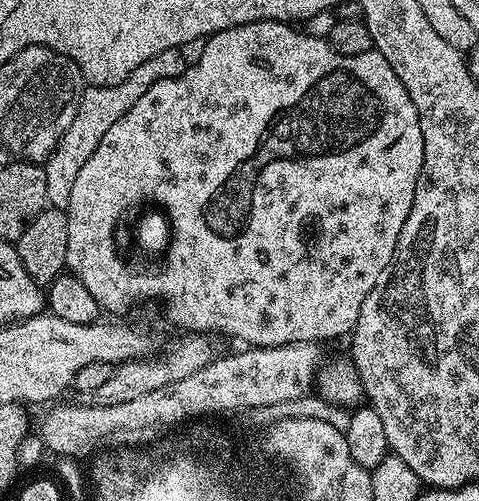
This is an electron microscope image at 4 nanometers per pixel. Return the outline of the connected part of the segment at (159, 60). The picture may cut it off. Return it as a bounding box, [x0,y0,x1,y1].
[43,47,187,208]

